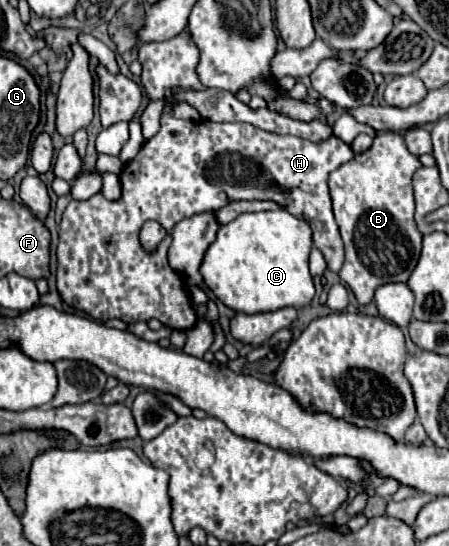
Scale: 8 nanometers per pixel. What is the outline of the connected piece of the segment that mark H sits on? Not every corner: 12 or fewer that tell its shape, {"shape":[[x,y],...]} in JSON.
{"shape":[[177,120],[63,212],[57,290],[97,322],[193,328],[171,234],[233,200],[307,220],[343,266],[327,174],[351,158],[245,122]]}

